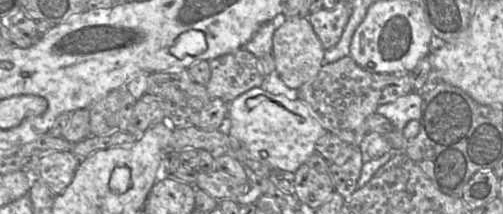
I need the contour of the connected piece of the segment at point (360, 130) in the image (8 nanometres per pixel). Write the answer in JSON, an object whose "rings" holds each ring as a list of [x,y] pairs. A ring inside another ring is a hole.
{"rings":[[[350,55],[332,63],[323,63],[318,74],[299,89],[299,99],[309,108],[320,125],[342,141],[358,146],[364,134],[364,123],[368,116],[383,104],[394,102],[413,91],[410,73],[374,73],[360,67]]]}

